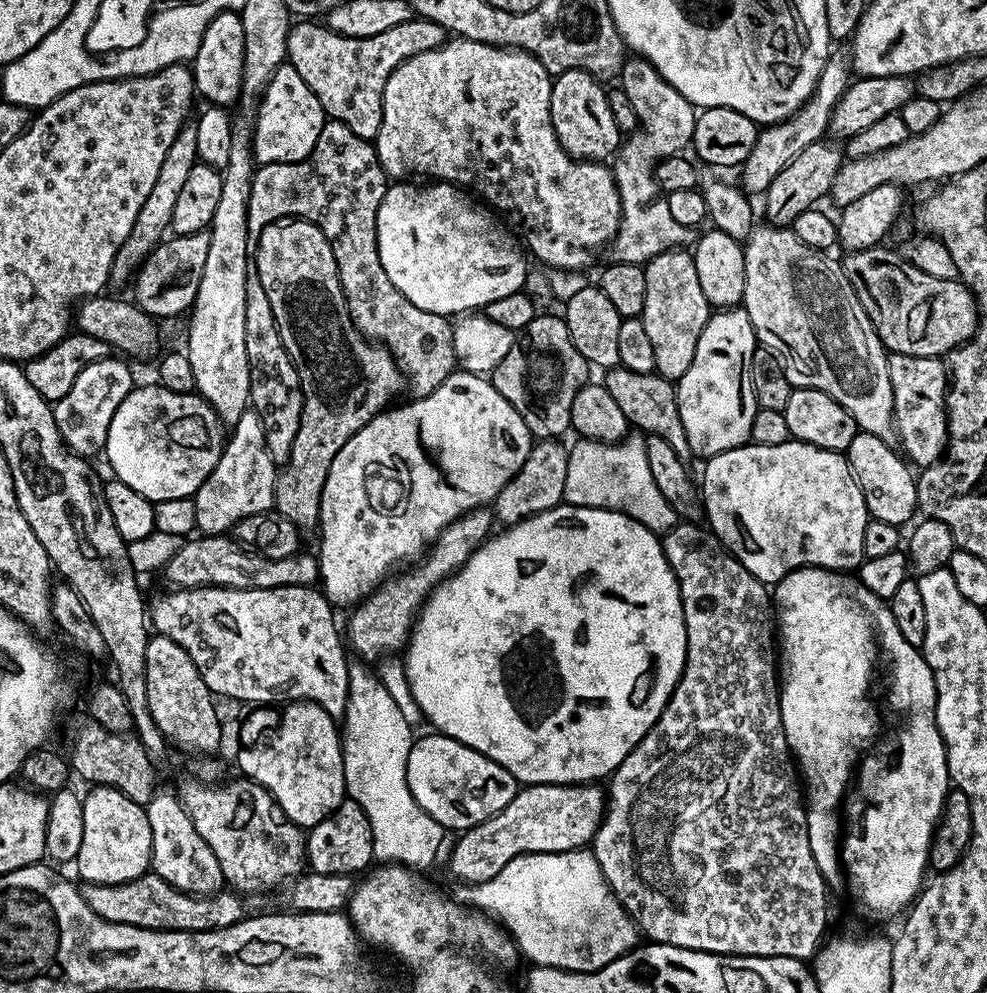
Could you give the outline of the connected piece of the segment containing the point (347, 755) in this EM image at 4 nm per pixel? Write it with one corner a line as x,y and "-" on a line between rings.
399,655
380,657
375,665
380,682
367,668
362,662
348,667
347,708
341,729
345,793
362,806
370,822
372,853
377,861
424,870
437,856
446,830
433,813
419,806
407,782
408,755
416,739
410,724
421,723
420,707
414,702

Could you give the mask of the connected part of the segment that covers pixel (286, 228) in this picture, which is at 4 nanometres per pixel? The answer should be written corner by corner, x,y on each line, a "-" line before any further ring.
289,218
266,226
254,244
254,274
262,282
262,290
266,290
266,298
278,296
278,308
282,308
282,312
284,312
282,318
286,318
284,326
286,326
286,334
288,334
288,336
280,336
282,338
282,346
286,350
286,354
291,358
292,365
298,370
300,389
304,395
304,403
300,406
300,425
298,425
294,434
294,442
288,455
288,462
279,469
276,478
276,502
274,508
275,511
283,514
290,522
294,522
296,528
301,530
307,530
307,528
315,529
320,523
322,486
326,486
326,474
330,470
330,462
334,462
334,454
338,454
338,450
342,450
342,446
346,446
348,439
358,430
362,430
362,426
366,426
366,422
370,422
379,412
385,411
390,402
392,402
388,400
394,399
400,391
405,391
406,381
404,373
400,371
400,367
396,364
396,359
388,353
388,349
366,339
354,326
354,322
348,313
348,304
344,300
344,291
340,285
340,271
336,265
334,250
330,246
326,234
322,234
322,230
314,222
299,218

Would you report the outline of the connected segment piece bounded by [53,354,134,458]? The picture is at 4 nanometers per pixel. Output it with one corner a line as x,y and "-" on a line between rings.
112,354
102,360
90,362
90,366
86,366
78,374
78,378
74,378
70,394
55,401
54,418
61,438
64,439
64,447
69,452
85,458
99,457
103,453
106,434
110,430
110,418
114,418
114,410
122,406
122,398
126,398
126,394
130,394
134,387
132,372
127,363
129,364
127,359

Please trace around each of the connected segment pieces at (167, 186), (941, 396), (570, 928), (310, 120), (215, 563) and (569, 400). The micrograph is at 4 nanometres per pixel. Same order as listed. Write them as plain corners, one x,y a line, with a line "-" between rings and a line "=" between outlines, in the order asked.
186,122
178,130
174,142
170,142
170,150
166,150
166,159
162,162
162,170
158,170
158,178
154,181
154,187
150,190
146,202
142,202
142,210
138,210
138,218
134,218
134,230
126,234
126,242
114,254
114,262
110,266
108,283
114,289
120,288
124,283
133,279
134,273
144,263
154,249
165,239
166,233
172,227
172,215
178,194
182,191
182,185
186,178
190,178
190,170
198,163
198,130
195,123
=
891,353
888,357
890,370
890,386
894,390
894,408
896,414
896,430
899,443
904,443
902,452
917,469
923,470
946,451
948,443
948,385
950,373
945,361
938,356
911,356
910,354
=
587,847
575,848
572,852
522,854
506,862
506,866
502,866
502,870
498,870
490,882
473,884
463,890
463,903
487,912
493,920
503,924
520,949
521,957
525,961
532,960
528,962
536,966
593,972
605,968
614,962
614,958
631,952
638,944
636,924
606,882
598,866
598,858
=
290,63
281,64
270,78
256,108
256,126
252,130
252,154
257,165
289,164
304,160
314,150
326,117
314,90
302,82
302,74
=
200,534
197,540
185,539
178,554
170,558
168,565
162,569
162,576
169,580
173,589
178,588
237,588
238,590
270,590
282,586
312,586
320,578
320,562
315,555
301,550
290,558
266,558
255,550
249,550
228,534
=
537,314
515,337
510,352
506,354
501,364
491,371
490,379
498,394
502,394
502,398
506,398
506,402
510,402
510,406
514,406
518,414
522,414
533,437
537,441
542,441
563,437
563,432
567,433
571,429
570,406
574,406
574,394
578,394
583,384
589,383
588,372
590,373
589,362
586,358
582,358
582,354
578,354
578,346
574,346
564,319
559,315

